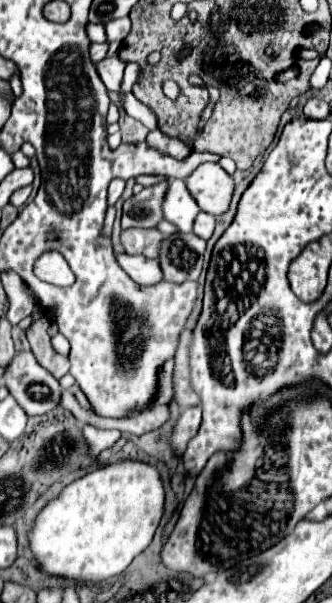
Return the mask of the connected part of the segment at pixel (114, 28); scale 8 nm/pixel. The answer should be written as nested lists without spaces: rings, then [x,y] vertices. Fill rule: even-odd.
[[[118,18],[118,20],[110,20],[106,24],[108,42],[112,42],[112,40],[124,40],[128,32],[130,32],[130,18]]]

